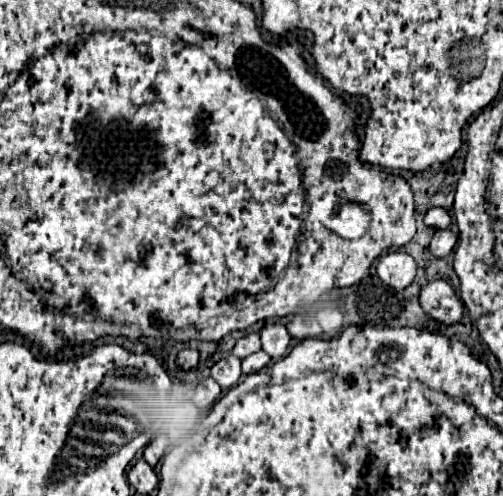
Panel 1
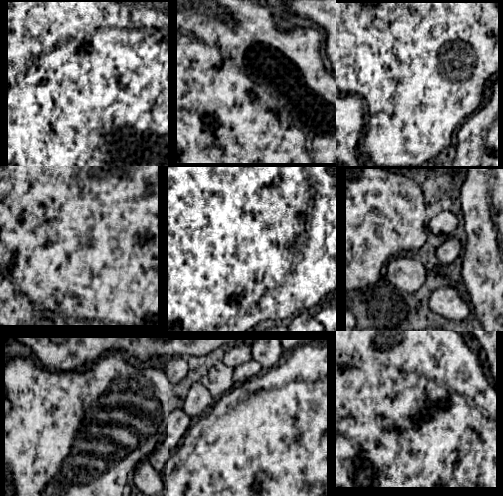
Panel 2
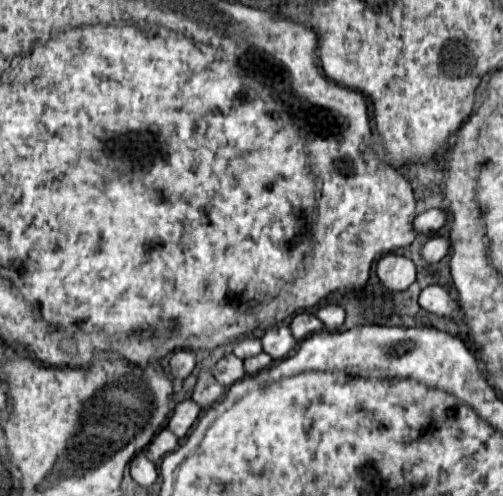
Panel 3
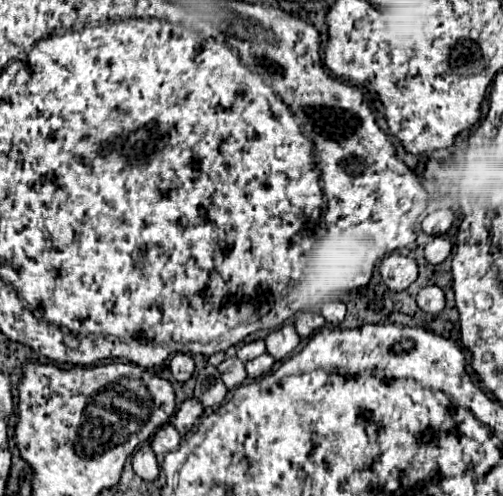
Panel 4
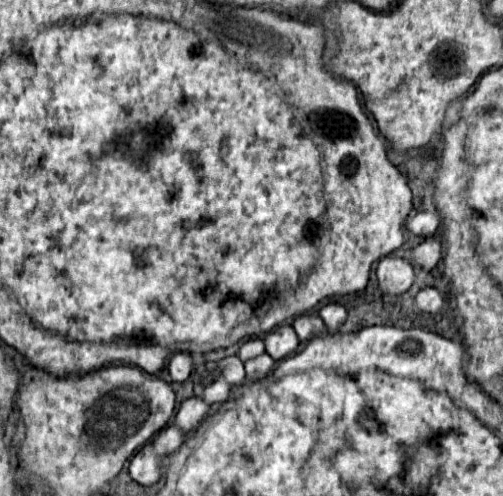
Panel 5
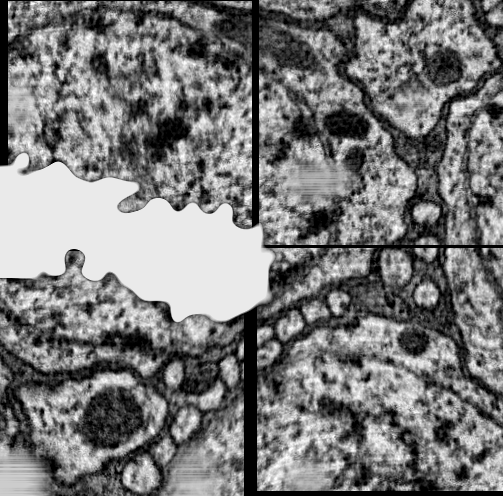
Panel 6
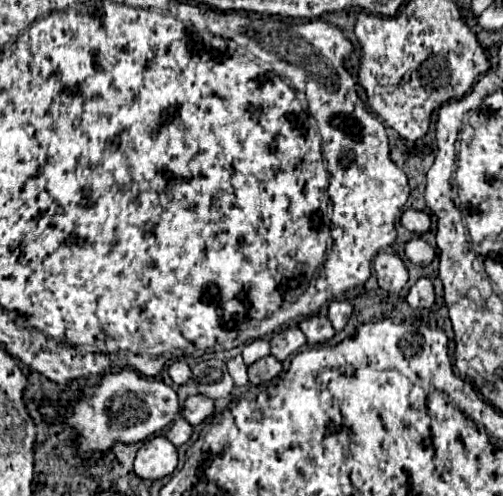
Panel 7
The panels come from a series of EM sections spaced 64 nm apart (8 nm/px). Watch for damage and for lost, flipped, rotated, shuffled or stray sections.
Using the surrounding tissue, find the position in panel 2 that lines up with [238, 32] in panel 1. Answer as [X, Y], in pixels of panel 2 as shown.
[247, 30]

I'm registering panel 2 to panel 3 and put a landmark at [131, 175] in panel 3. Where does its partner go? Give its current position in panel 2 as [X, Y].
[121, 169]

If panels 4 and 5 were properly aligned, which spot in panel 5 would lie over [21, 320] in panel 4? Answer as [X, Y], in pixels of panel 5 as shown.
[18, 323]

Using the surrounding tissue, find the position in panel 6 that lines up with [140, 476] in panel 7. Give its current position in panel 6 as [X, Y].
[128, 488]

